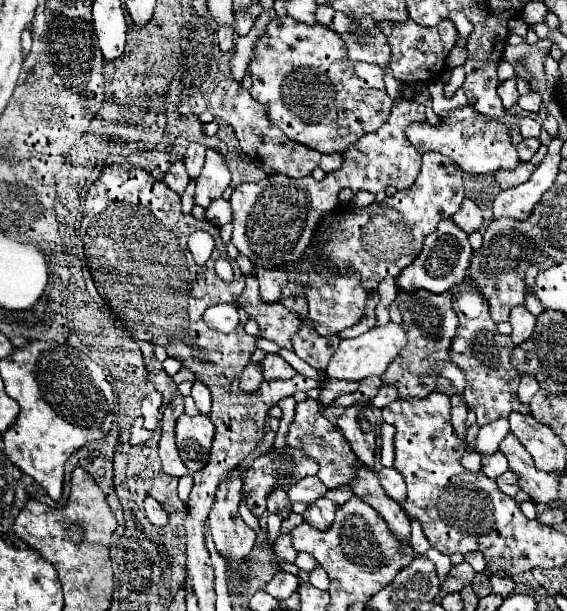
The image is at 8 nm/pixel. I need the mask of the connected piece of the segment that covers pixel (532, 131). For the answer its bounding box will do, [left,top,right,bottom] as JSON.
[519,117,541,137]

